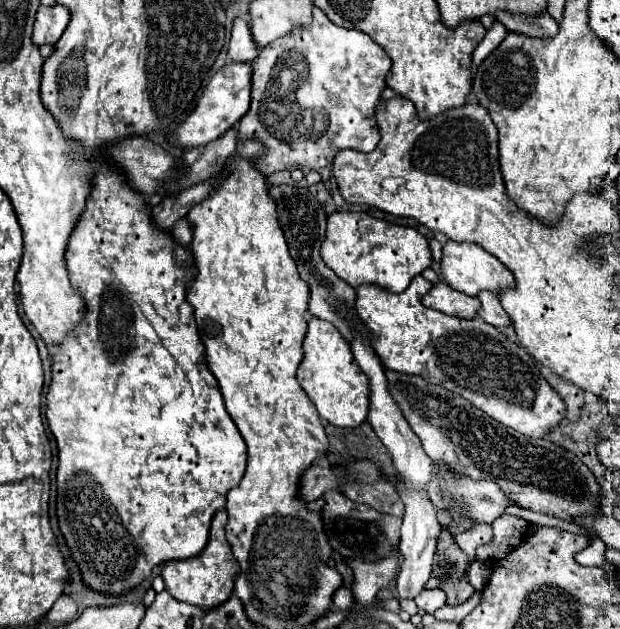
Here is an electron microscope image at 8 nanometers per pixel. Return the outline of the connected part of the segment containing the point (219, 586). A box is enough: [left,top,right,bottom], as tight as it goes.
[161,511,239,609]

